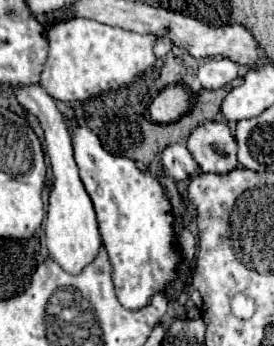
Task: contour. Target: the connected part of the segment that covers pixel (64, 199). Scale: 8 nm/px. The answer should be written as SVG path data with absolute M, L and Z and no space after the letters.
M28 85L22 89L16 89L16 97L18 97L18 103L26 111L30 111L38 117L40 127L44 129L46 153L50 157L50 165L52 165L52 173L54 173L54 183L52 183L52 191L50 191L50 199L48 199L46 227L44 227L48 251L58 261L58 265L62 265L62 269L66 269L68 273L80 273L90 261L94 261L102 239L100 239L92 199L90 199L88 191L84 189L84 183L78 175L66 121L64 121L62 113L56 109L56 101L40 85Z

